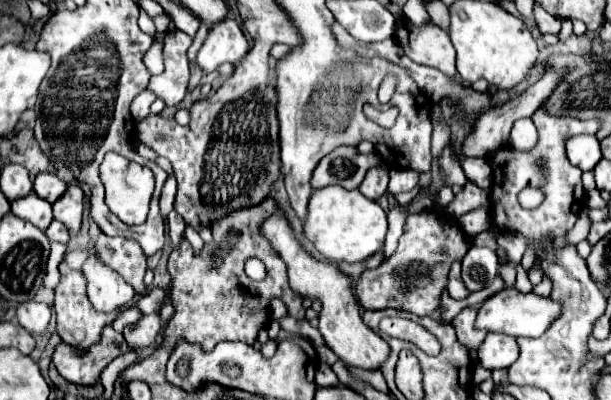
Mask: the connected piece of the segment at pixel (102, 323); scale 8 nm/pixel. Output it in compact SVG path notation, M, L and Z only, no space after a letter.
M67 262L59 264L59 272L61 272L61 280L55 288L55 314L57 314L57 332L61 336L61 340L65 344L71 344L75 348L89 348L91 344L99 342L101 330L111 324L119 310L115 310L115 314L99 314L93 310L89 298L87 298L87 282L83 278L81 270L73 270L67 266Z

